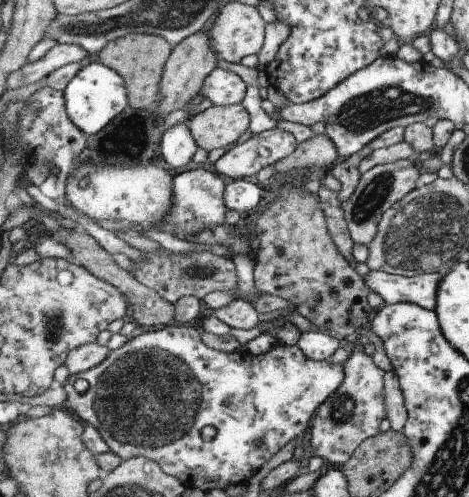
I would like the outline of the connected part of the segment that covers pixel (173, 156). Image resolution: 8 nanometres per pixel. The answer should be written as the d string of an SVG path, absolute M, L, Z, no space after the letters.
M179 122L166 130L161 145L163 157L174 172L193 166L191 159L198 145L187 122Z

